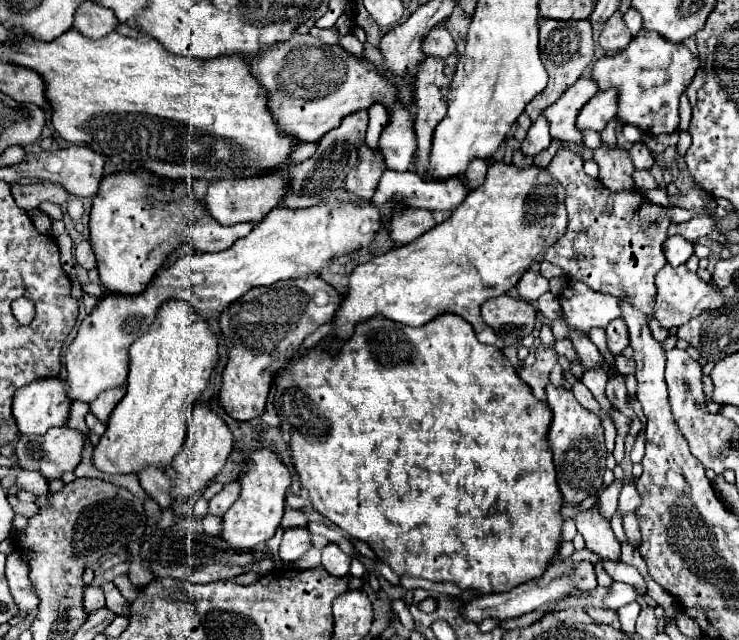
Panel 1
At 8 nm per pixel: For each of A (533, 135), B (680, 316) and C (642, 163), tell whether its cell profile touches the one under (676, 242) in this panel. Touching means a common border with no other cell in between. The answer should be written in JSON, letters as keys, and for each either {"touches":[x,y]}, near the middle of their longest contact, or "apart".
{"A":"apart","B":{"touches":[673,265]},"C":"apart"}

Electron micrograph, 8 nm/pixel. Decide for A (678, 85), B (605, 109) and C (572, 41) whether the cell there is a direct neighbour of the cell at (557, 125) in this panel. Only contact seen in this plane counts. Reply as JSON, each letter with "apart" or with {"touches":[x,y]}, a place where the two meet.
{"A":{"touches":[595,82]},"B":{"touches":[579,111]},"C":{"touches":[561,95]}}

